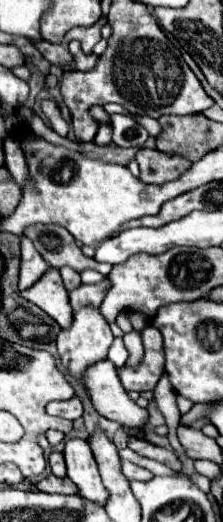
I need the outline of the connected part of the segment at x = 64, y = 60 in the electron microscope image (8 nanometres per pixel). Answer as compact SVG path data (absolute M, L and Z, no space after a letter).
M69 34L61 44L51 44L47 40L39 40L39 42L33 42L33 44L53 66L63 66L63 64L73 66L73 56L67 50L67 42L69 42Z

